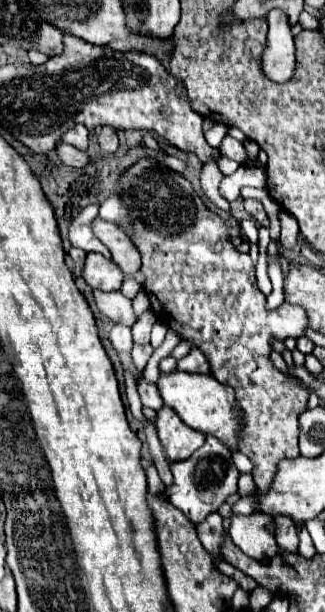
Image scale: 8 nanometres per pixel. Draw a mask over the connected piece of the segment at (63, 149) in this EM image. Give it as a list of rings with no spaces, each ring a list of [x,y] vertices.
[[[60,144],[56,150],[58,150],[60,160],[62,160],[64,164],[72,166],[72,168],[84,168],[84,166],[90,164],[90,160],[92,160],[92,156],[90,156],[86,150],[78,150],[78,148],[70,146],[70,144]]]

